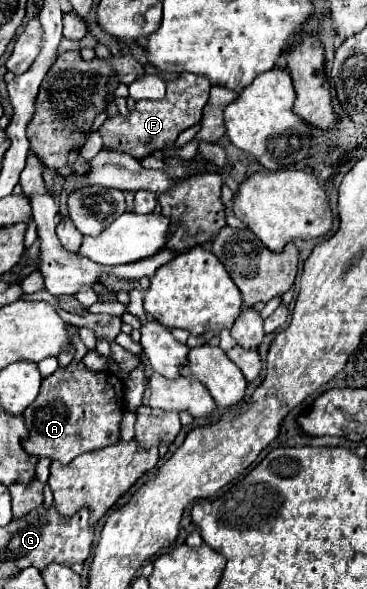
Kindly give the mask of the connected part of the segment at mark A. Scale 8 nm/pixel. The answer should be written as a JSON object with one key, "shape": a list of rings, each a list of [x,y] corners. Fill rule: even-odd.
{"shape":[[[72,361],[70,365],[58,367],[50,377],[46,377],[42,381],[42,389],[40,389],[38,397],[34,399],[34,403],[30,403],[30,407],[26,407],[24,419],[28,423],[28,439],[22,441],[22,447],[30,455],[50,457],[50,459],[56,459],[56,461],[66,465],[74,457],[78,457],[86,451],[102,449],[110,443],[116,443],[120,439],[122,413],[124,413],[124,385],[122,385],[122,379],[112,371],[94,373],[94,371],[88,371],[82,361],[78,361],[78,363]]]}

